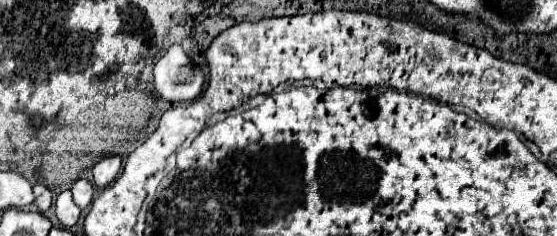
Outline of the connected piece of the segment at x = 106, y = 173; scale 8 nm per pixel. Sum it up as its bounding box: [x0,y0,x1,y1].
[94,155,120,189]

